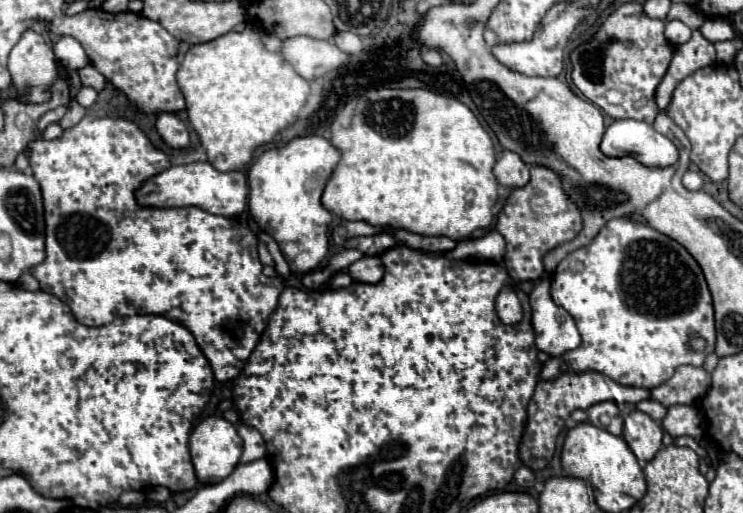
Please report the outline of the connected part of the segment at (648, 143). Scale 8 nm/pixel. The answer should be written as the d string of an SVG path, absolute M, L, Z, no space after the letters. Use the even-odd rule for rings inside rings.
M615 120L603 136L601 150L605 156L631 154L645 166L671 166L679 160L677 146L651 124L641 120Z

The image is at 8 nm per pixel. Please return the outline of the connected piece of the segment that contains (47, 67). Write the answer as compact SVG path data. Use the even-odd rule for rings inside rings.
M33 30L23 32L21 40L11 50L9 72L13 76L13 84L15 84L15 90L17 90L17 100L19 102L35 102L35 104L47 102L47 98L51 98L51 82L55 82L55 78L63 78L51 46L47 46L45 40L39 34L35 34Z

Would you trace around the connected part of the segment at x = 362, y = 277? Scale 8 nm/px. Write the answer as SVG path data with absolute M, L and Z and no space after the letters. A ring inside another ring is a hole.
M365 256L357 262L353 262L349 268L347 268L349 276L355 280L355 282L369 282L369 284L375 284L383 278L383 264L381 264L381 258L379 256Z

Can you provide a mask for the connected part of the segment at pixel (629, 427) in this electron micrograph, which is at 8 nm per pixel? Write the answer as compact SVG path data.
M633 410L625 418L623 438L625 438L627 446L631 448L631 452L641 462L649 462L663 446L663 442L661 442L663 440L663 428L651 416L647 416L639 410Z

